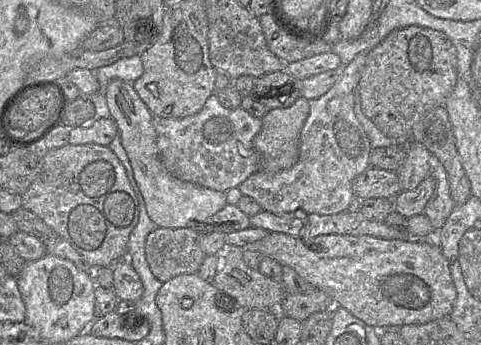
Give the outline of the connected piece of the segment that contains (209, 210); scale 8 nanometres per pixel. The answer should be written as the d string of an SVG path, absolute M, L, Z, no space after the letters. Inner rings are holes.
M119 78L112 79L107 85L106 100L144 197L147 213L158 227L190 228L192 222L204 222L224 208L227 204L225 192L183 181L165 168L157 148L154 116L132 83Z

